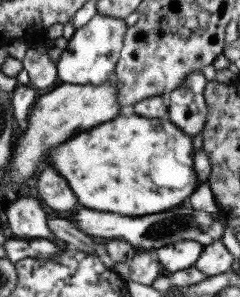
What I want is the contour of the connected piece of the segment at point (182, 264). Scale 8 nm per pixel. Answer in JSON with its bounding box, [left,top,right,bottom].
[154,240,201,273]

